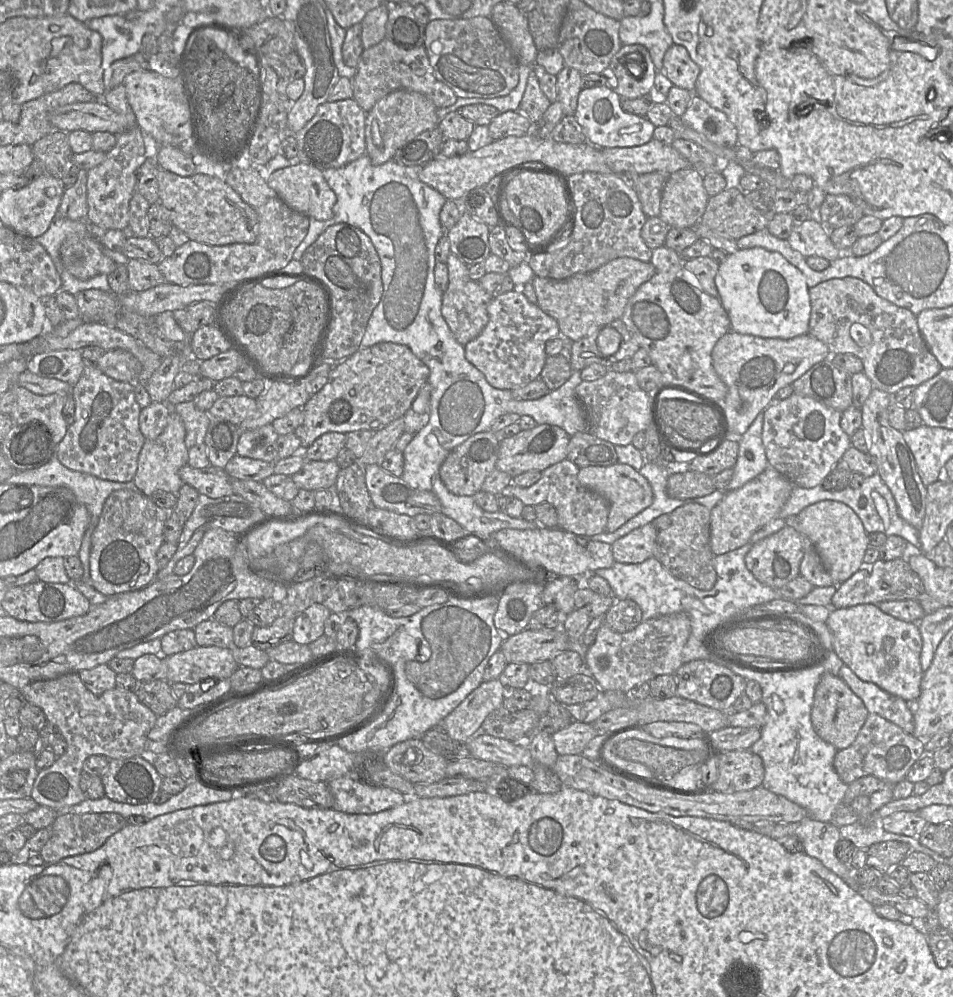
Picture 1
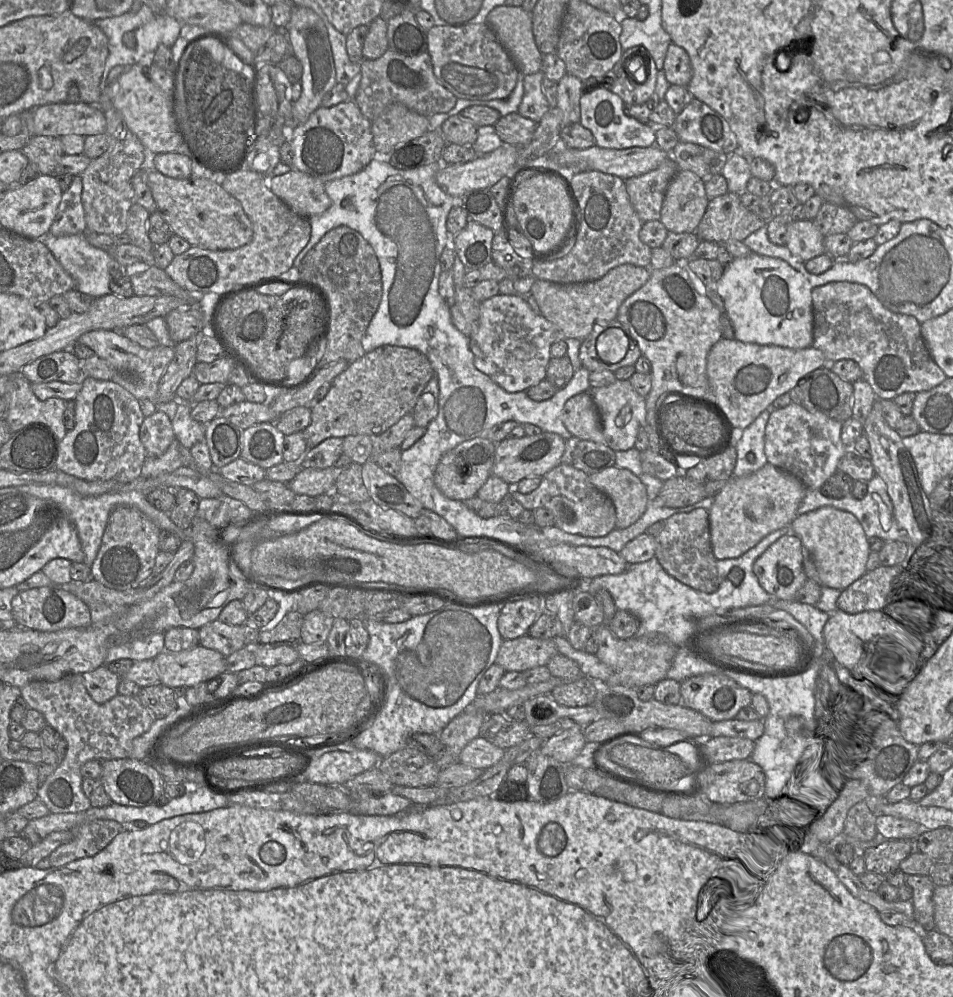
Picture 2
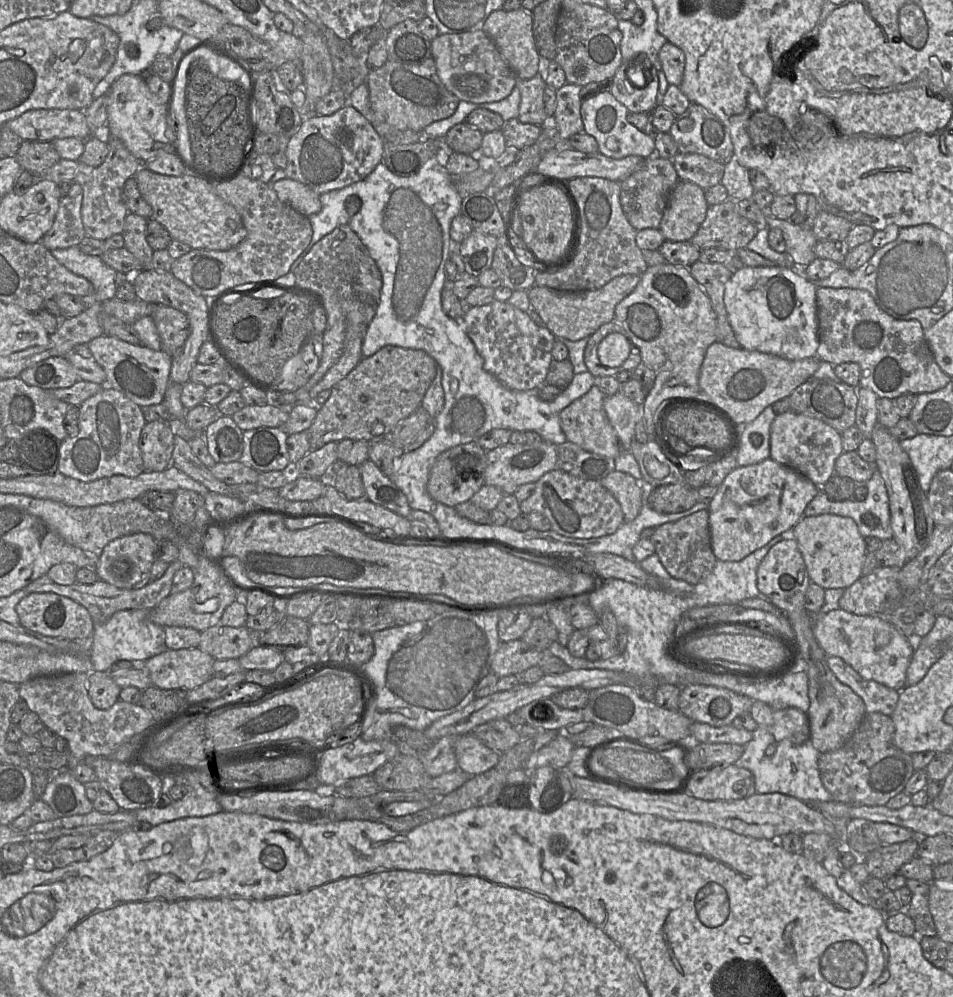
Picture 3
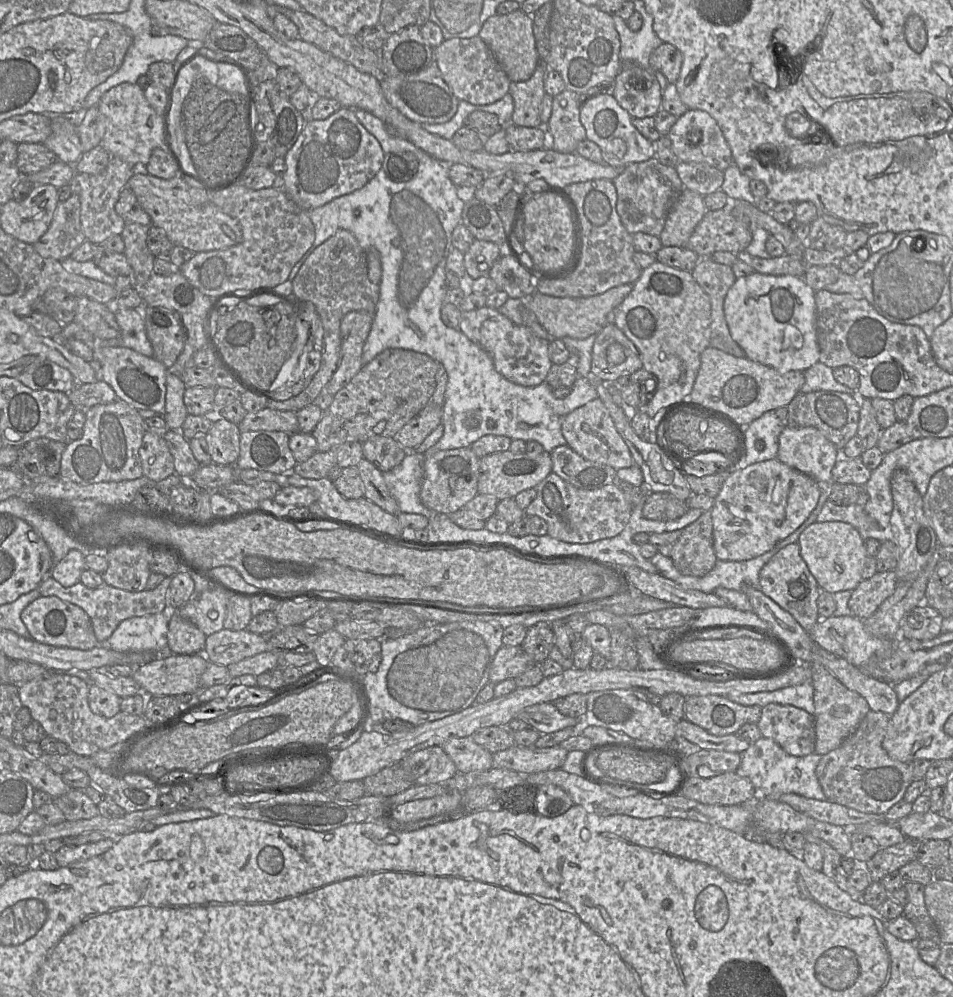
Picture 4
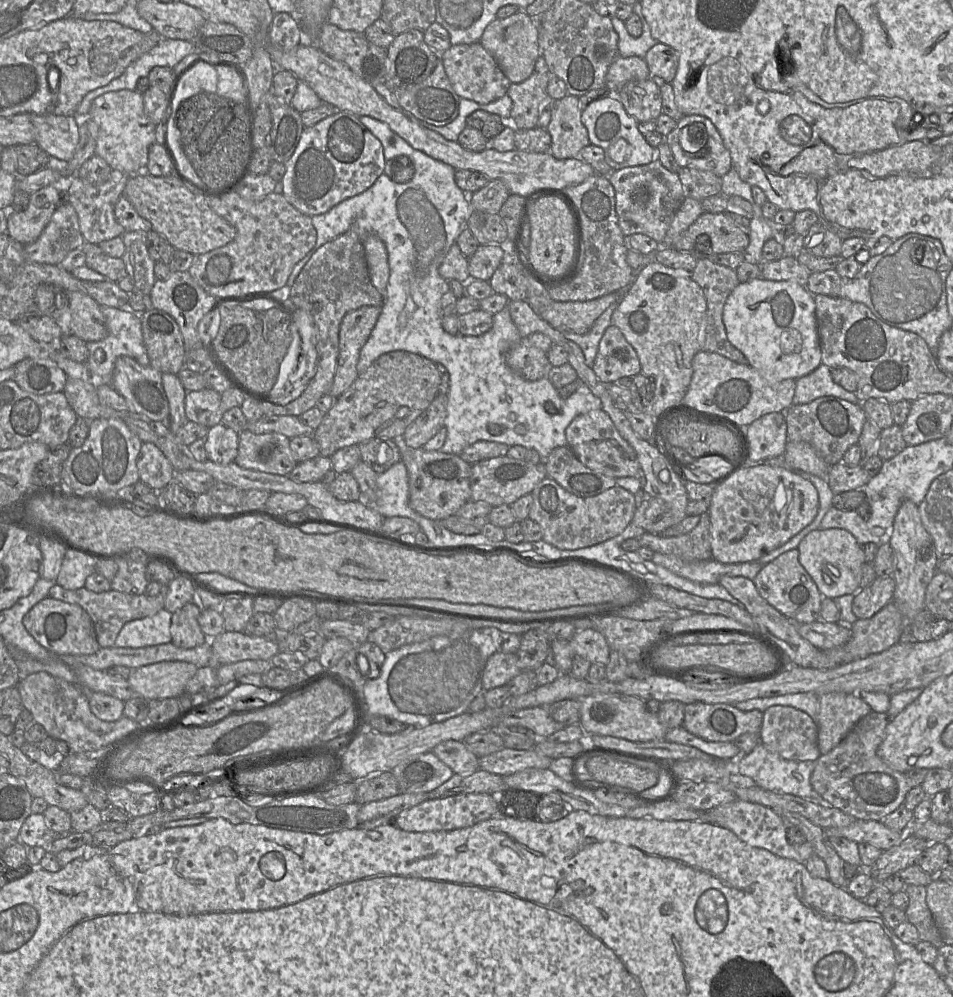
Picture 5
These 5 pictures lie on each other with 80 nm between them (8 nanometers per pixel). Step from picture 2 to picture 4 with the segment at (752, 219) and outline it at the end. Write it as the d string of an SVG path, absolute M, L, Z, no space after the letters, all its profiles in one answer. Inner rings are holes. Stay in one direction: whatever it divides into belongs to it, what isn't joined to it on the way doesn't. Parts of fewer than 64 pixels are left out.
M726 207L715 211L707 210L685 247L700 257L709 257L717 251L744 255L752 237L751 230L738 221L731 214L730 208Z

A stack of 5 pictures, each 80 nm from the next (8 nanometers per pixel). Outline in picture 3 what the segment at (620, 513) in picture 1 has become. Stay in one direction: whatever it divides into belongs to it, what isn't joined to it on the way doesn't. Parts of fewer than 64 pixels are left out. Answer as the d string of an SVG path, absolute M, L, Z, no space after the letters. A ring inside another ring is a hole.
M614 470L600 480L621 506L624 522L633 521L642 506L642 492L638 481L631 475Z

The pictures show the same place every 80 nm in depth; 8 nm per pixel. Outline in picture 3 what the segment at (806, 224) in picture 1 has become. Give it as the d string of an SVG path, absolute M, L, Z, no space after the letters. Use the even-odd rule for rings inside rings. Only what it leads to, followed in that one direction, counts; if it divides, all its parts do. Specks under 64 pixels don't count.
M765 212L766 226L778 228L783 234L786 244L786 252L790 255L794 266L805 268L816 258L814 247L818 240L812 229L801 227L790 220L782 220Z

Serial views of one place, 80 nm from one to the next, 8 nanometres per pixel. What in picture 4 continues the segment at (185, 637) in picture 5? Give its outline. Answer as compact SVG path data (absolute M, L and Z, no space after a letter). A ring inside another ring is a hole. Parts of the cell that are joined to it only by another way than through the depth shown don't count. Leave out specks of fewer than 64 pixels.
M168 611L167 648L171 653L202 653L206 637L193 623L182 618L178 611Z

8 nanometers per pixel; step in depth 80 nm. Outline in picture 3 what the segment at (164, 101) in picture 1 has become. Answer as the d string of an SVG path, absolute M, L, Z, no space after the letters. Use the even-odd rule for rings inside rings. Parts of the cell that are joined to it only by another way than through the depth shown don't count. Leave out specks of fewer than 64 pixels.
M124 74L110 87L107 130L142 163L147 163L158 155L169 153L169 127L162 105L149 91L140 75Z

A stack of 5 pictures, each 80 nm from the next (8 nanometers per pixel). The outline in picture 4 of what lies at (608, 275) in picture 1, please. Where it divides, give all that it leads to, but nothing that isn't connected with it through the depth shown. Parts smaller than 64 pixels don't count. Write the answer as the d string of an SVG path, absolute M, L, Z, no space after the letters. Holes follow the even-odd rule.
M623 284L599 295L579 298L559 298L535 292L521 300L524 300L524 306L535 314L538 322L545 328L551 339L564 337L585 339L591 335L597 335L601 331L610 320L614 309L628 296L632 289L633 284Z

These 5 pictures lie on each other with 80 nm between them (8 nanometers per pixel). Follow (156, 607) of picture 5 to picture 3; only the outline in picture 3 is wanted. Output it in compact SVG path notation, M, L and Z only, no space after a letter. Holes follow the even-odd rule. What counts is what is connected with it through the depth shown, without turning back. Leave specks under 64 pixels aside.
M177 559L169 564L161 578L151 581L138 589L120 589L101 579L98 579L93 584L79 584L76 582L72 585L65 586L53 582L47 574L32 581L22 589L29 593L55 593L72 599L87 609L92 618L94 627L98 627L106 623L113 614L121 610L154 609L163 599L171 594L173 578L177 571L179 571L183 566L182 562Z

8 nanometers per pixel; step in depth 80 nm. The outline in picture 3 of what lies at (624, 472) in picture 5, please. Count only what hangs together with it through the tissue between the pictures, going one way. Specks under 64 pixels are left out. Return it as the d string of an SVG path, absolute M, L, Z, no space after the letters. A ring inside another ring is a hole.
M593 385L586 394L571 402L560 412L560 426L566 436L566 441L578 445L585 451L615 459L622 449L604 410L605 397L603 392Z

